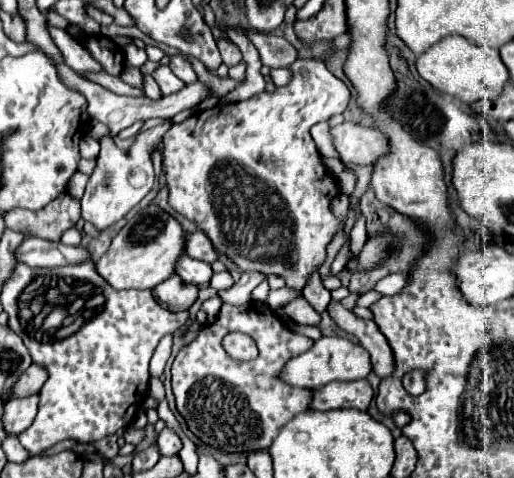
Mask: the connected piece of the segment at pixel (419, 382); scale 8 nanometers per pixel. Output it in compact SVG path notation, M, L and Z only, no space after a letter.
M411 370L409 374L403 376L403 388L411 394L411 396L419 396L425 392L425 372L423 370Z

